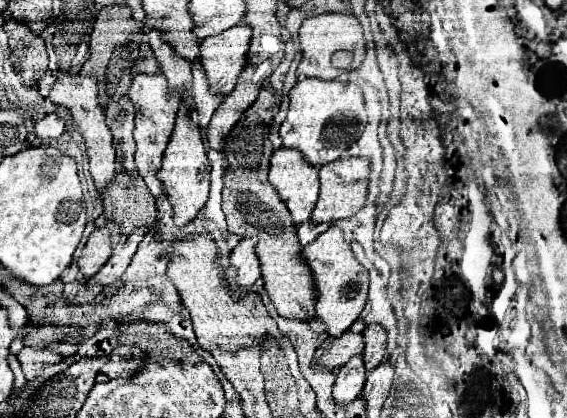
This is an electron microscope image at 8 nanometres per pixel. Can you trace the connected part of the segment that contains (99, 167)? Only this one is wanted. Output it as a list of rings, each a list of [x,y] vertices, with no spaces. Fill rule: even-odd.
[[[60,74],[50,90],[50,100],[54,104],[66,106],[72,112],[74,124],[78,128],[78,132],[84,136],[86,140],[86,150],[88,150],[88,158],[90,158],[90,174],[96,182],[98,192],[104,192],[104,186],[114,178],[114,146],[112,146],[112,132],[106,126],[106,118],[104,118],[104,108],[100,106],[98,100],[98,80],[96,78],[84,78],[80,74]]]

